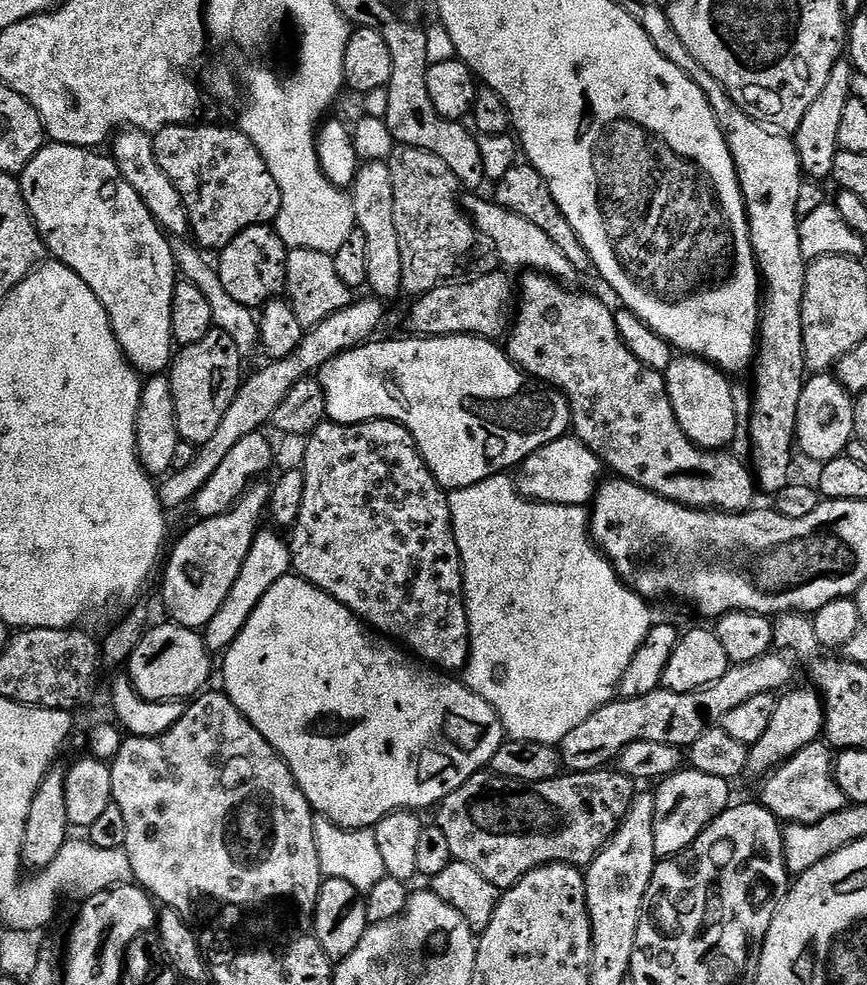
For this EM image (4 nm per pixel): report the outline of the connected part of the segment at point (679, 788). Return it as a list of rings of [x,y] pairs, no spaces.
[[[679,770],[671,776],[666,776],[659,781],[660,789],[655,789],[656,809],[654,810],[654,850],[657,857],[671,858],[679,856],[709,828],[718,817],[730,807],[728,800],[732,796],[729,781],[714,778],[710,774],[702,774],[695,770]]]

